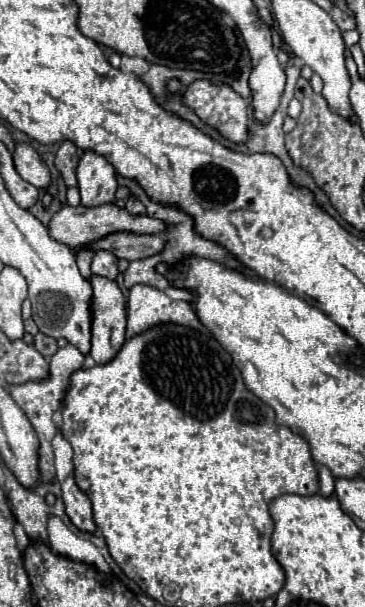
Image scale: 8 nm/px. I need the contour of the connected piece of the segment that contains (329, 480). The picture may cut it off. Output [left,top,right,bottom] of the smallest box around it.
[318,466,335,497]

